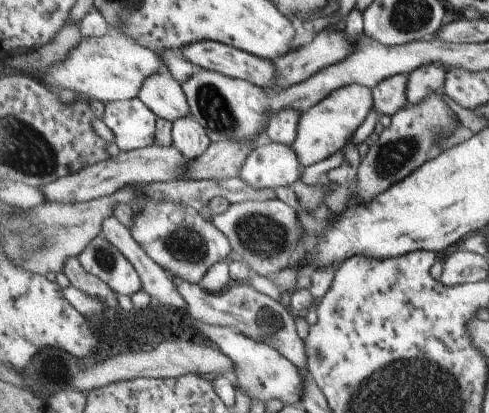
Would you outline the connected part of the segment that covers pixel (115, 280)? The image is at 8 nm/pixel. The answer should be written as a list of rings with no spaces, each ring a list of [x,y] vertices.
[[[101,233],[87,245],[79,258],[87,272],[97,275],[115,292],[131,297],[143,288],[134,263]]]

